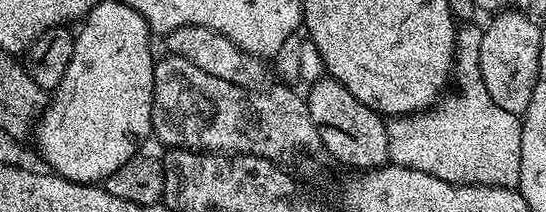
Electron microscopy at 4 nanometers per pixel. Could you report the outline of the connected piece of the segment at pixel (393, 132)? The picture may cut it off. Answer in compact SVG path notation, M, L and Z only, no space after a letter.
M466 24L457 29L452 87L433 108L412 116L395 116L386 125L389 163L432 174L449 184L479 184L517 189L520 182L522 122L492 102L480 74L482 28Z

